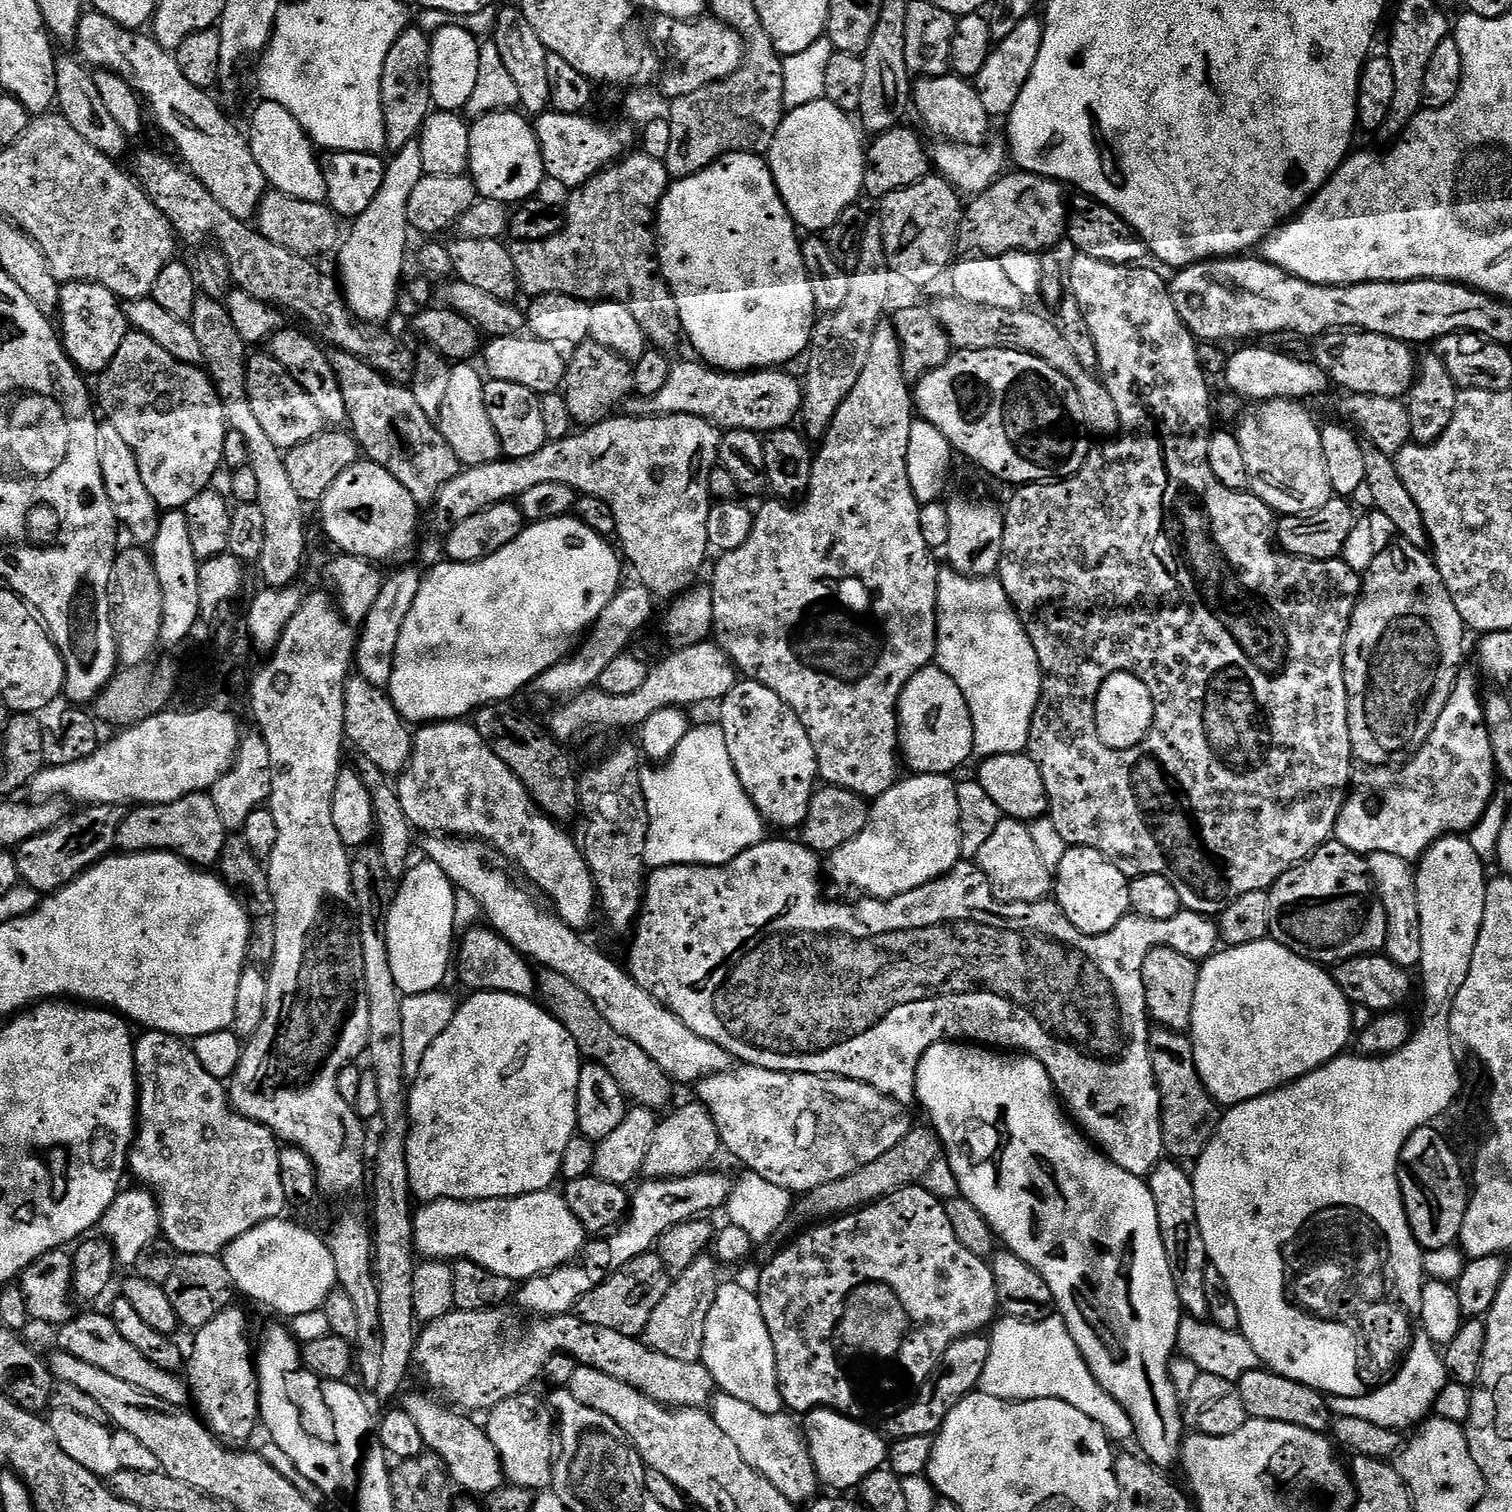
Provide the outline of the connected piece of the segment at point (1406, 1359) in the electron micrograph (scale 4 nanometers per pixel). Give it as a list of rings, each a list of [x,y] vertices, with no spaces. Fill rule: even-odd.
[[[1423,1330],[1415,1333],[1414,1339],[1403,1357],[1402,1363],[1395,1376],[1387,1384],[1381,1384],[1365,1391],[1363,1396],[1358,1398],[1342,1398],[1341,1396],[1328,1396],[1330,1410],[1336,1416],[1346,1418],[1362,1418],[1365,1422],[1374,1422],[1374,1426],[1386,1426],[1397,1430],[1415,1429],[1421,1422],[1429,1419],[1432,1407],[1436,1404],[1436,1399],[1444,1392],[1444,1387],[1449,1387],[1448,1371],[1444,1365],[1444,1358],[1438,1345],[1428,1337]]]

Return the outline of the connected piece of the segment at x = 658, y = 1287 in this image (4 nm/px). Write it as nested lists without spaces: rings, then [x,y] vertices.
[[[655,1251],[647,1252],[626,1262],[626,1266],[622,1266],[594,1290],[590,1290],[590,1294],[576,1303],[574,1312],[582,1318],[582,1322],[591,1322],[593,1326],[607,1326],[610,1330],[618,1330],[618,1334],[640,1338],[646,1330],[646,1322],[650,1322],[650,1314],[654,1314],[658,1302],[666,1298],[666,1290],[672,1282],[673,1277],[668,1275],[662,1258]]]

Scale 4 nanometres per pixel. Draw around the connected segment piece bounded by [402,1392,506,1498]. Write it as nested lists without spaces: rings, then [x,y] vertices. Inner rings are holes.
[[[412,1392],[408,1397],[405,1395],[402,1400],[402,1407],[406,1414],[410,1414],[410,1418],[414,1418],[414,1422],[418,1422],[418,1431],[422,1434],[422,1442],[425,1449],[429,1453],[444,1462],[444,1469],[448,1471],[449,1481],[453,1485],[456,1484],[460,1488],[465,1488],[465,1493],[471,1494],[476,1498],[487,1498],[494,1490],[498,1490],[506,1482],[504,1478],[504,1467],[500,1461],[498,1450],[494,1450],[494,1442],[490,1442],[487,1431],[483,1427],[480,1428],[475,1424],[471,1415],[465,1414],[463,1411],[457,1410],[455,1407],[447,1406],[443,1408],[439,1404],[439,1399],[431,1400],[428,1396],[423,1396],[420,1392]]]

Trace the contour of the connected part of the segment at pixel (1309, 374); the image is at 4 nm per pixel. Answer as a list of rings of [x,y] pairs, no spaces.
[[[1240,346],[1236,353],[1228,356],[1228,364],[1224,368],[1223,383],[1228,383],[1227,391],[1235,394],[1248,402],[1259,402],[1261,400],[1295,400],[1297,402],[1307,401],[1307,396],[1320,396],[1327,388],[1330,381],[1318,365],[1311,359],[1299,360],[1296,356],[1287,356],[1284,352],[1275,352],[1272,348],[1248,348],[1252,346]]]

